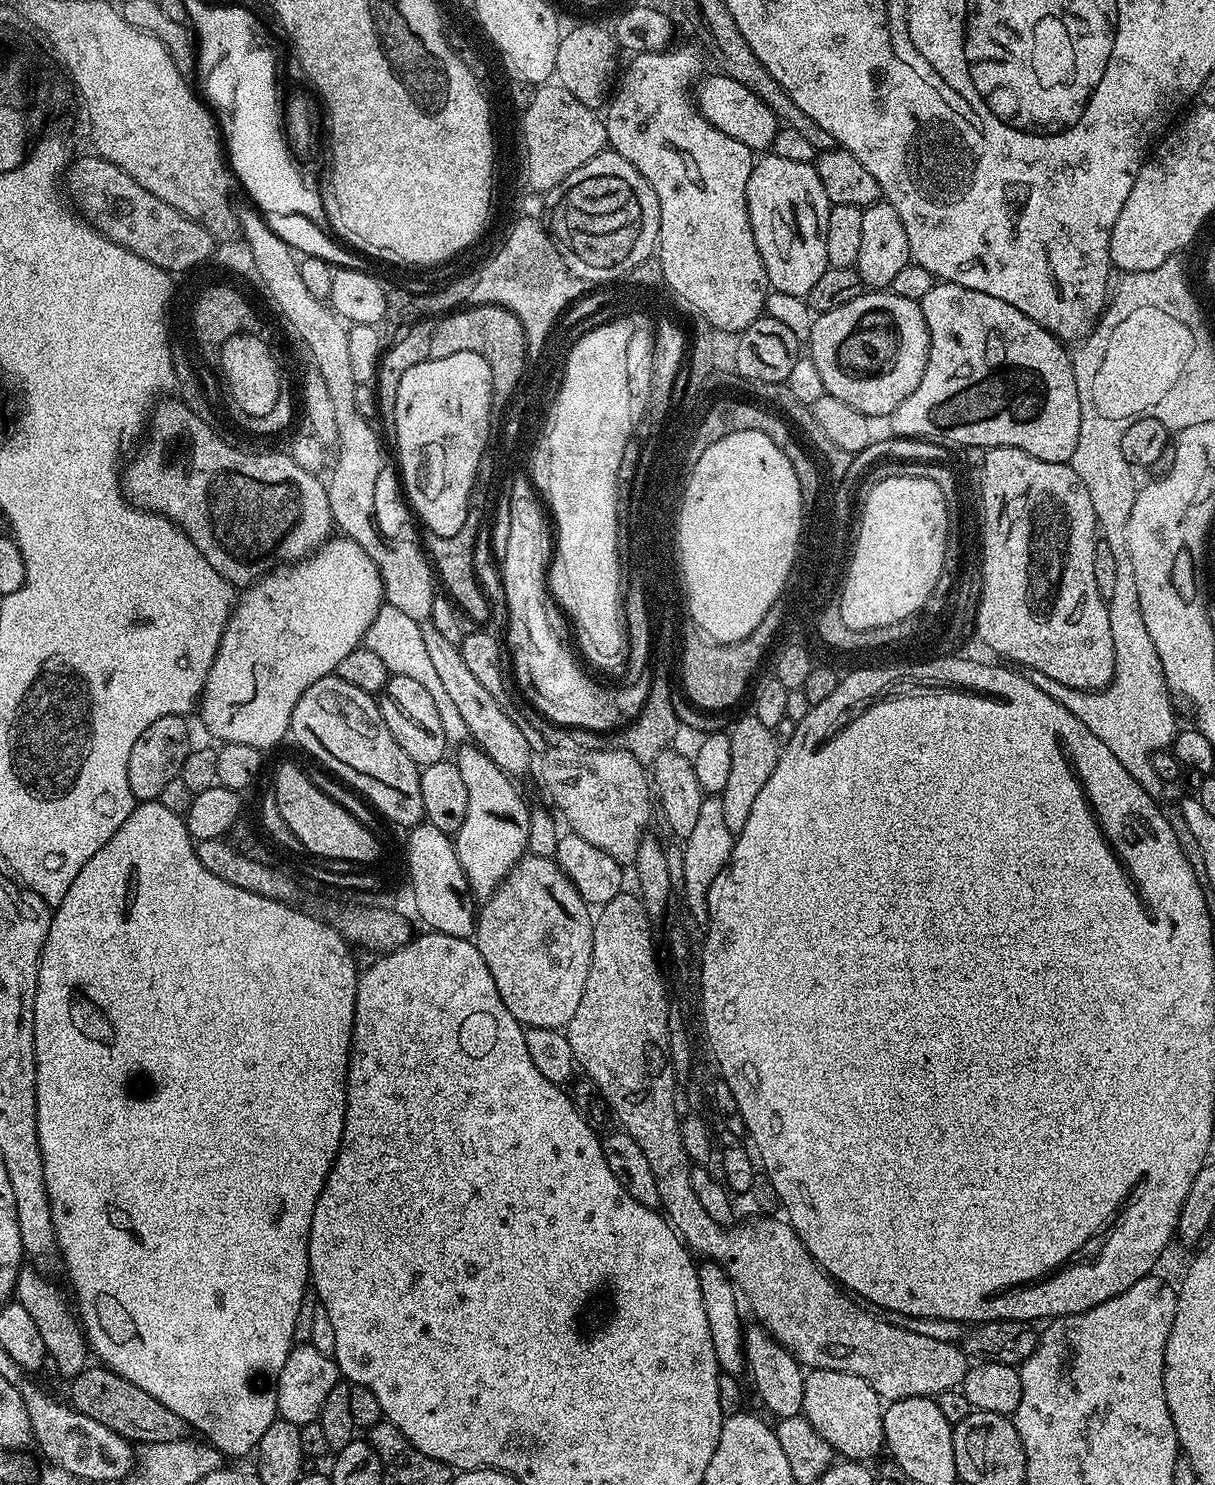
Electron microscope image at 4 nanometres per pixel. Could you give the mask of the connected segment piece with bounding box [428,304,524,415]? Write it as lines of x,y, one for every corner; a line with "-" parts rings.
473,304
441,315
433,323
428,359
446,358
459,352
482,354
482,358
486,358
486,366
490,366
490,382
496,390
495,415
499,415
505,396
508,396
517,376
520,376
523,342
522,322
518,322
513,312
497,304

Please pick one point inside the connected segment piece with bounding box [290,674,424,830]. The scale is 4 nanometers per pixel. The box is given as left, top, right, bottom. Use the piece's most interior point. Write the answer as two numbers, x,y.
340,726

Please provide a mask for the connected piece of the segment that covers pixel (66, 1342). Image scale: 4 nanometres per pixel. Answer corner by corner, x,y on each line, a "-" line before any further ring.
28,1266
21,1267
20,1273
16,1277
14,1296
16,1302
25,1307
29,1311
29,1315
33,1317
37,1329
41,1332
42,1342
46,1345
51,1363
56,1364
57,1370
65,1378
77,1376
84,1367
87,1367
88,1347
83,1329
73,1315
70,1317
59,1292
50,1281

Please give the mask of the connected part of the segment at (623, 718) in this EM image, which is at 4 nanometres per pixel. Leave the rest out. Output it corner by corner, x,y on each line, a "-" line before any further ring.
508,541
507,577
503,581
505,604
509,612
506,652
507,655
508,652
512,655
512,664
516,667
516,680
520,683
521,690
528,692
527,699
531,701
535,709
555,724
598,733
611,733
635,719
643,708
642,694
634,696
638,700
610,700
608,696
598,696
600,706
598,706
598,712
594,712
596,706
592,706
592,687
597,681
588,677
576,665
577,657
574,654
566,654
569,645
556,633
556,628
552,625
552,616
548,613
550,576
514,576
514,560
510,560
510,541

